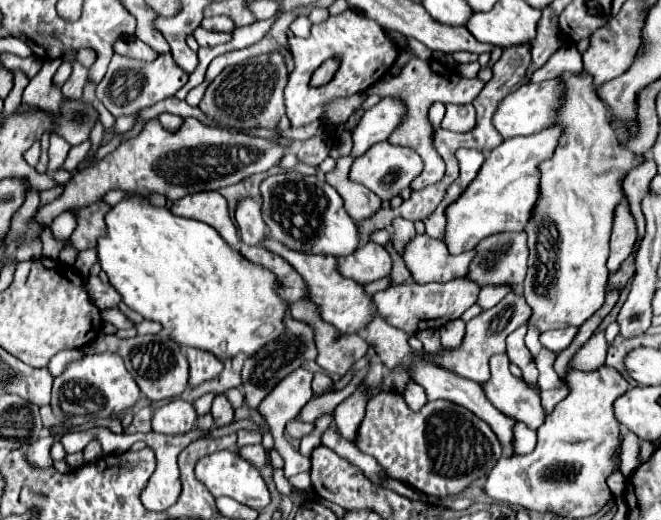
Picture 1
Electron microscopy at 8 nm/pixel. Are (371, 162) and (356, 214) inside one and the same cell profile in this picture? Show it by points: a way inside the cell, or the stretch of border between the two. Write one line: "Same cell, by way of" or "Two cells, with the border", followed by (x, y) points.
Two cells, with the border (356, 157), (348, 177), (353, 182), (366, 186), (384, 201)

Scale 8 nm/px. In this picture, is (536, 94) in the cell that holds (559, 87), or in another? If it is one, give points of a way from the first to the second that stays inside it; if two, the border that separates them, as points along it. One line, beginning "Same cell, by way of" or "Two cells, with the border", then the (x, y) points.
Same cell, by way of (549, 94)

